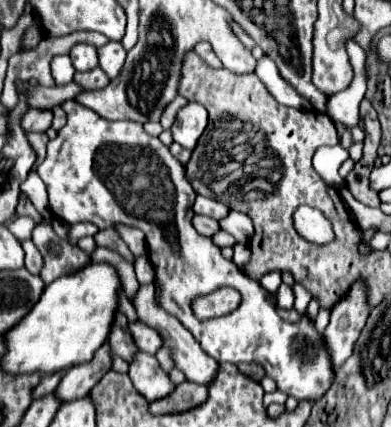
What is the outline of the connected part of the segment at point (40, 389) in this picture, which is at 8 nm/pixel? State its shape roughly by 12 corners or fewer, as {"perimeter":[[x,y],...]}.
{"perimeter":[[61,373],[53,377],[41,377],[33,387],[31,397],[45,397],[59,385]]}

